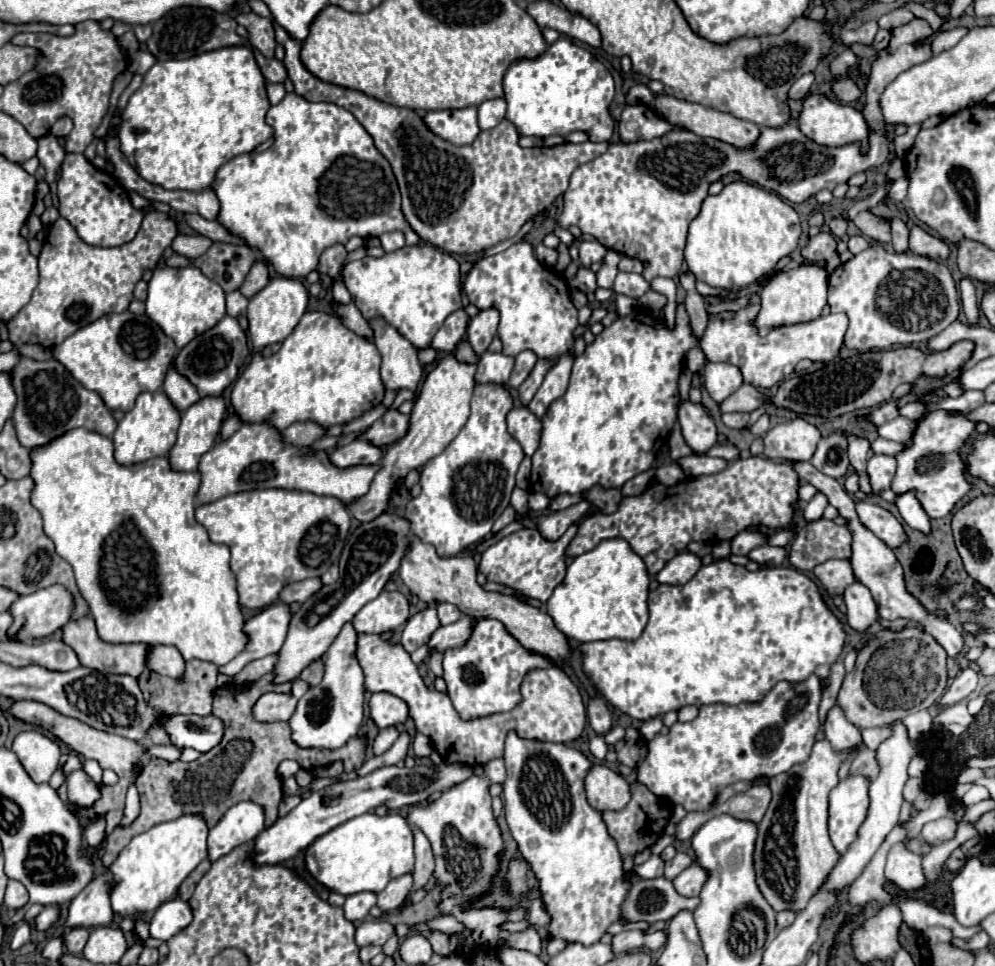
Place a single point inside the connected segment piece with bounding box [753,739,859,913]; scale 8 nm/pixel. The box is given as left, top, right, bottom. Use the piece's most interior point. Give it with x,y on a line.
793,857

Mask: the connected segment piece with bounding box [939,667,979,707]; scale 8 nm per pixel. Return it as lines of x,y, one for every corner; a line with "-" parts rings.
965,667
963,673
953,679
953,683
949,685
949,689
941,697
939,705
941,707
949,707
949,705
953,705
953,703
963,701
965,697
969,697
975,691
975,687
977,687
977,679
979,679
979,671
975,671
971,667

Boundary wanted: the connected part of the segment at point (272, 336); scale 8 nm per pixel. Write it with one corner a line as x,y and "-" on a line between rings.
273,277
267,287
263,287
257,295
249,299
247,319
249,319
249,335
253,347
259,351
271,343
281,343
299,323
309,303
309,293
299,279
291,277

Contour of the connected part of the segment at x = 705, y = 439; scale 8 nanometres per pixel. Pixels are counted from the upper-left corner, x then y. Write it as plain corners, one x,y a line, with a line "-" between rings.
691,401
679,403
679,423
685,443
695,455
707,453
717,445
717,427
713,419
703,411
703,405
693,405

